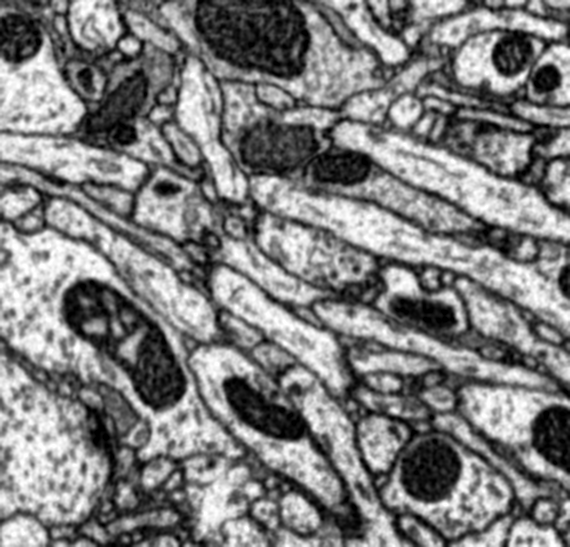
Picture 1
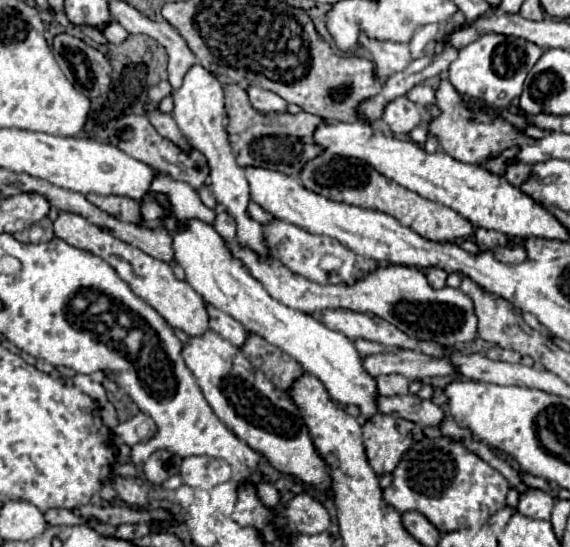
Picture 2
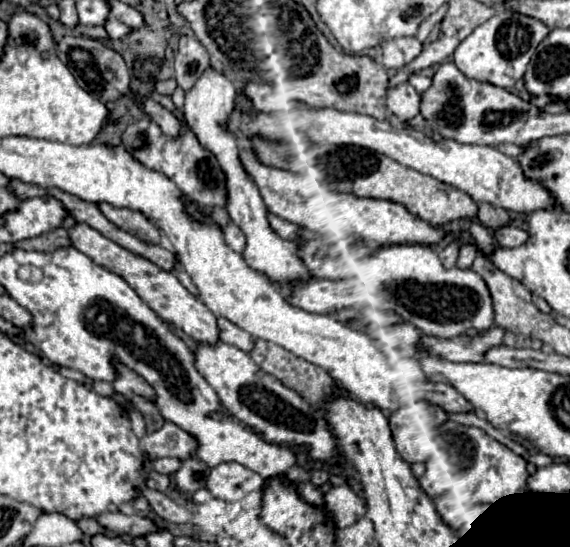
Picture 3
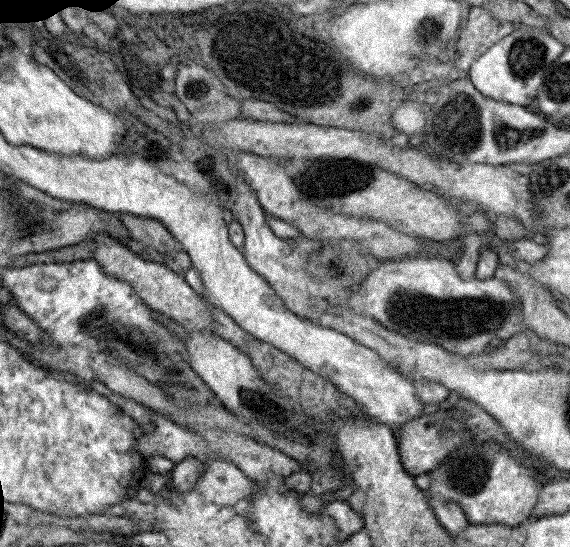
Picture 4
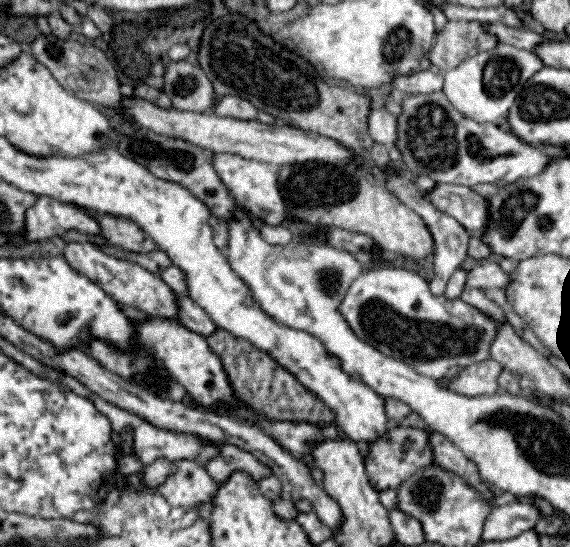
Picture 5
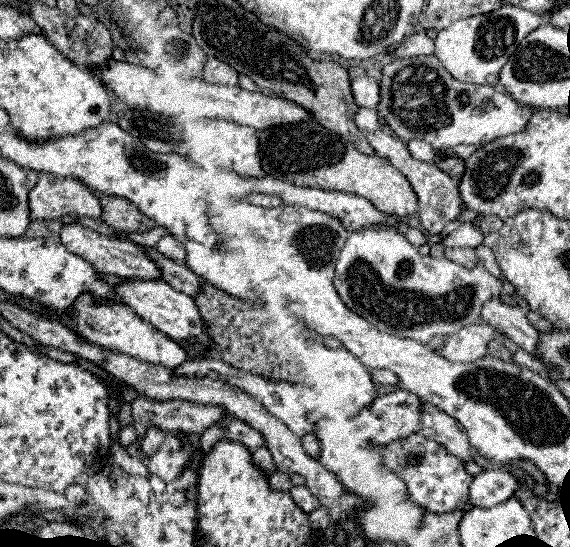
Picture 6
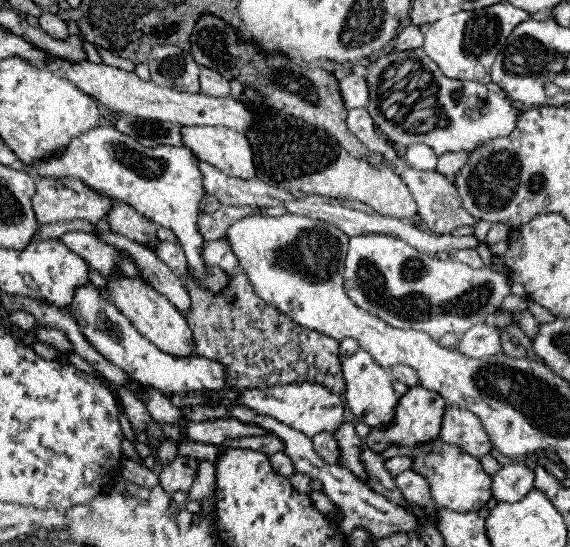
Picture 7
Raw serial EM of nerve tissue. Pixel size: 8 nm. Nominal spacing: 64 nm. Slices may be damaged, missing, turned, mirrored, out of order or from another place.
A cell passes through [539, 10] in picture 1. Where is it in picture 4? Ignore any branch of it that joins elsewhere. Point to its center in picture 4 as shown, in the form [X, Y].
[542, 5]

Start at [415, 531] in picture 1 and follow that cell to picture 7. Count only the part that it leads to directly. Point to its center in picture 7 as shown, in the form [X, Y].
[415, 489]

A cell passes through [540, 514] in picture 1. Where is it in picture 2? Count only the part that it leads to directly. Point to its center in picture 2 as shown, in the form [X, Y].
[535, 505]

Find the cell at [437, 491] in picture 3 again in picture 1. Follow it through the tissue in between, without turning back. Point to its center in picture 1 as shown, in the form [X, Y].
[447, 486]

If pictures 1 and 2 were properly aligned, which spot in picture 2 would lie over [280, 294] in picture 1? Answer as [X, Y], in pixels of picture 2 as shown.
[281, 295]

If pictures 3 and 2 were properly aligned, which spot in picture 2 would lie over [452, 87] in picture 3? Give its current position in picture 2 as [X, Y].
[445, 102]

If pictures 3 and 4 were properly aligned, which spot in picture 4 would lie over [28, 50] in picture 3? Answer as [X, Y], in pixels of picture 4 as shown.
[14, 54]

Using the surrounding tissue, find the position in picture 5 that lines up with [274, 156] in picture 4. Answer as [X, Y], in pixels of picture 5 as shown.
[261, 160]

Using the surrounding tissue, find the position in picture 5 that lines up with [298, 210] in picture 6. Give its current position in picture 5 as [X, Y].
[310, 247]

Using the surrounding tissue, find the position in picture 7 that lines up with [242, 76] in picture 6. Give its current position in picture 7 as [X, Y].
[237, 85]

